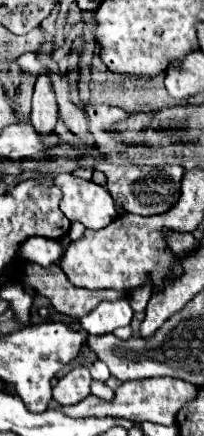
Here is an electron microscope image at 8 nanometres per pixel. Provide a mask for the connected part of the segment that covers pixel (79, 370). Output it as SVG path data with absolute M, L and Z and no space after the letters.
M76 367L56 381L52 397L62 405L74 405L90 395L90 381L90 371L86 367Z

